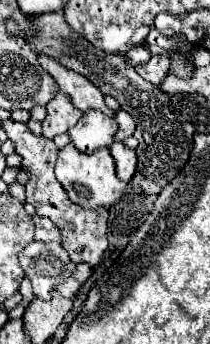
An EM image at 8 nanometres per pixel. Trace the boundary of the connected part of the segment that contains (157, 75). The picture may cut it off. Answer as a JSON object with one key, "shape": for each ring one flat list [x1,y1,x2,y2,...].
{"shape":[[151,56,151,60,147,64,139,64,135,70,145,80,153,82,155,86,159,86,161,80,165,78,165,72,167,72,167,58,165,56]]}

